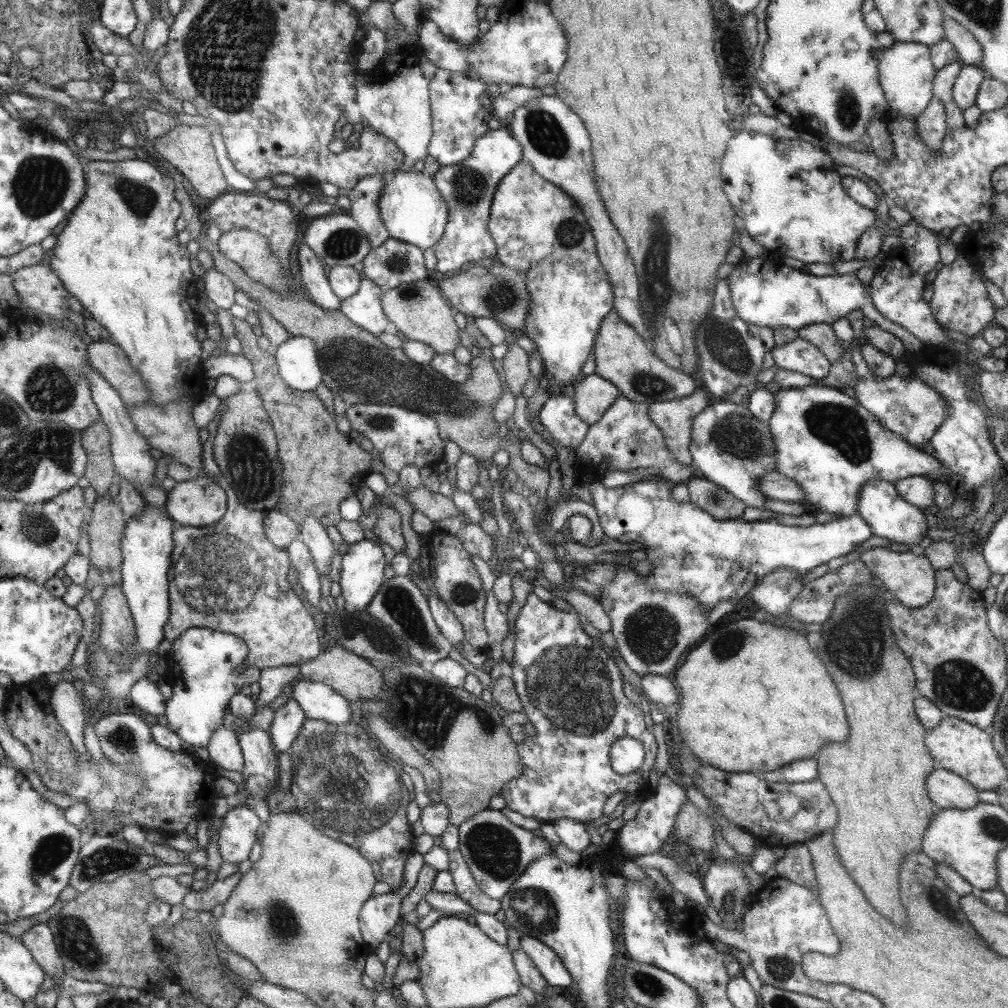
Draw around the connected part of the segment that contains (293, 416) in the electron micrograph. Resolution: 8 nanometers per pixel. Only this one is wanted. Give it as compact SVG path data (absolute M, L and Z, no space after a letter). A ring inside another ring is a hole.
M234 317L236 337L243 343L243 355L250 360L255 378L252 385L264 396L272 420L276 420L276 432L280 432L280 456L288 464L288 488L284 490L284 500L277 506L298 526L306 515L314 515L324 527L338 526L342 519L340 503L352 493L356 493L358 478L372 466L374 455L366 454L358 443L352 442L349 435L342 434L336 420L326 412L324 404L314 391L294 391L280 376L275 355L258 346L258 338L252 327L245 320Z

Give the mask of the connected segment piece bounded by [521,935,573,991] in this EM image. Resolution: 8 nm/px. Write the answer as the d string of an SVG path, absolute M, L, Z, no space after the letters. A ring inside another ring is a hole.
M525 935L521 937L521 949L538 968L542 978L556 991L563 990L572 984L571 973L568 972L567 966L555 949L541 940L536 940L534 936Z

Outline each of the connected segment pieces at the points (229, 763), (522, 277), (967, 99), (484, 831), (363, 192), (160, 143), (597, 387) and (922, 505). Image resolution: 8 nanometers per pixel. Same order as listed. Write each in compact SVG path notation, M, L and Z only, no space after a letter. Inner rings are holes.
M220 726L210 738L207 749L213 765L224 770L243 771L245 762L235 731Z
M495 260L490 268L481 263L466 272L457 272L453 277L439 281L444 296L451 301L457 312L473 317L496 318L506 328L521 333L526 326L528 308L531 308L531 293L528 292L526 273L516 271L503 262Z
M963 65L962 70L956 82L954 83L953 98L962 111L976 104L976 96L979 96L978 90L982 86L984 72L980 66Z
M486 809L476 813L470 820L458 825L459 851L463 854L474 881L493 899L501 898L511 890L527 872L528 866L542 856L550 856L555 852L546 839L540 840L528 829L512 824L500 810Z
M393 174L365 177L354 189L348 190L349 214L366 232L371 250L382 247L386 240L391 238L384 220L380 218L380 208L378 208L378 197L389 178L393 178Z
M180 124L172 128L165 136L154 140L156 152L182 173L185 181L196 189L198 196L210 200L219 198L222 192L226 193L226 190L229 190L224 180L223 169L214 156L215 146L212 146L212 140L209 130L204 130L204 127Z
M596 373L580 380L575 389L575 410L590 426L620 397L619 387Z
M909 476L894 485L900 497L904 497L906 502L927 512L933 512L934 481L932 479L924 476Z

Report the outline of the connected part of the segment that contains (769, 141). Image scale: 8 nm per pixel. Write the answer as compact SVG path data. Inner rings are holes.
M742 131L732 136L728 156L724 156L724 180L728 180L724 188L728 188L728 196L732 196L732 204L736 204L736 214L743 220L745 229L766 252L772 251L805 264L832 265L852 261L857 256L860 238L874 225L877 216L875 211L847 196L834 162L810 142Z

